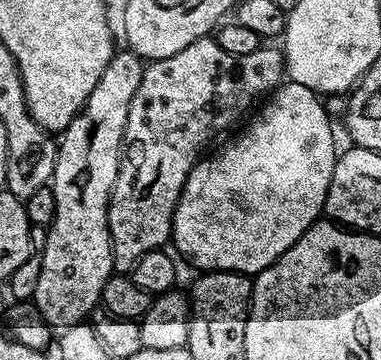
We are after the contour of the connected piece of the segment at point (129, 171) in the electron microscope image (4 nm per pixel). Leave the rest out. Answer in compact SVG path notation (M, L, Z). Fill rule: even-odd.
M211 36L190 43L190 47L178 51L178 55L170 55L170 59L145 64L142 83L138 83L138 91L134 91L134 99L130 103L118 175L108 200L112 268L117 274L131 274L142 255L164 249L169 244L176 204L187 177L204 153L203 149L223 129L230 128L251 107L255 97L264 99L279 89L285 77L284 54L279 48L261 47L250 51L250 55L230 55L222 51Z

